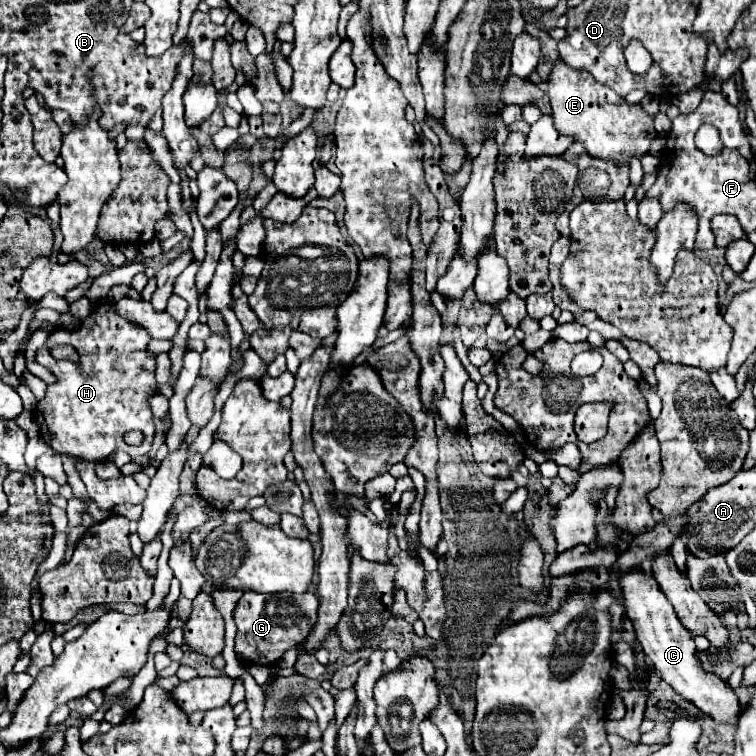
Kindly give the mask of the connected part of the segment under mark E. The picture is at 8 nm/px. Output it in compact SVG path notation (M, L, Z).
M561 58L555 60L549 80L549 100L553 108L553 120L561 134L571 134L575 142L583 144L589 150L589 156L627 162L629 158L641 158L647 154L649 144L657 136L653 128L653 116L645 114L639 104L627 104L617 92L609 86L599 84L591 72L577 70L567 66Z

